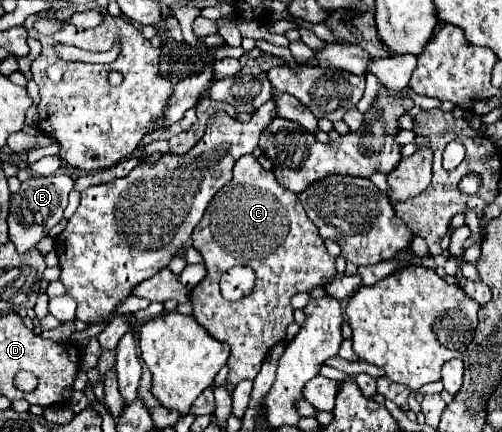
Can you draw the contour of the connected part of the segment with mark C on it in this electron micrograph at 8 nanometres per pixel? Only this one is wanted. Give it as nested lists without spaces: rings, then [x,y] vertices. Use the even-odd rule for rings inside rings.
[[[243,155],[235,163],[233,179],[223,189],[219,189],[219,195],[215,195],[215,199],[211,199],[199,227],[195,227],[191,235],[191,243],[203,255],[207,267],[205,279],[189,295],[189,301],[193,303],[193,317],[201,327],[205,327],[211,337],[231,347],[231,355],[227,361],[227,383],[237,385],[243,379],[255,379],[261,369],[261,363],[267,359],[269,349],[285,339],[285,331],[293,323],[295,309],[291,305],[291,297],[301,291],[311,293],[315,289],[325,287],[337,275],[335,257],[327,253],[323,239],[319,239],[315,225],[303,211],[299,197],[293,191],[287,191],[275,179],[273,171],[265,171],[253,155]],[[225,265],[249,265],[255,271],[257,281],[251,295],[241,301],[223,299],[223,295],[219,293],[219,279],[221,267]]]

